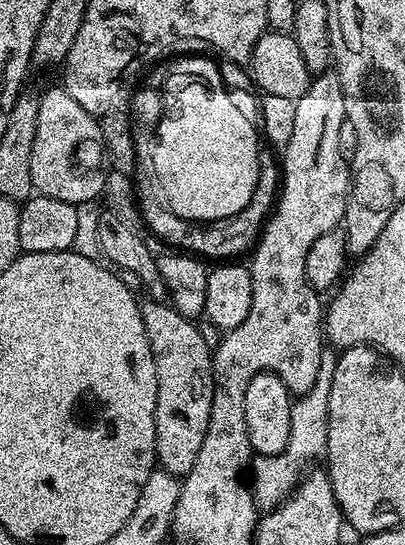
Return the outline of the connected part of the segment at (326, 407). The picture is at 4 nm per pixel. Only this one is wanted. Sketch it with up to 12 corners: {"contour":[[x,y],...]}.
{"contour":[[326,351],[310,391],[292,403],[290,443],[257,456],[254,496],[277,509],[300,484],[311,457],[328,452],[330,383]]}

